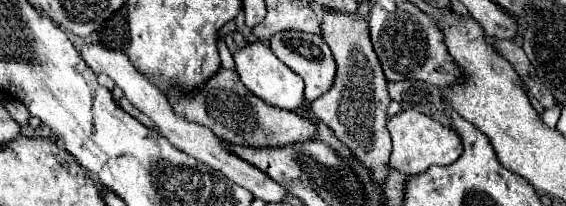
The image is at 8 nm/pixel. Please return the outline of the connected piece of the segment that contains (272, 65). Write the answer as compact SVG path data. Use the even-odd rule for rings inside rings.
M260 40L248 42L244 48L238 48L232 54L232 58L236 62L236 72L242 80L242 84L252 94L256 94L258 98L268 102L270 106L284 108L284 110L296 110L304 104L304 82L302 82L302 78L298 74L294 74L282 60L278 60L268 44L264 44Z

